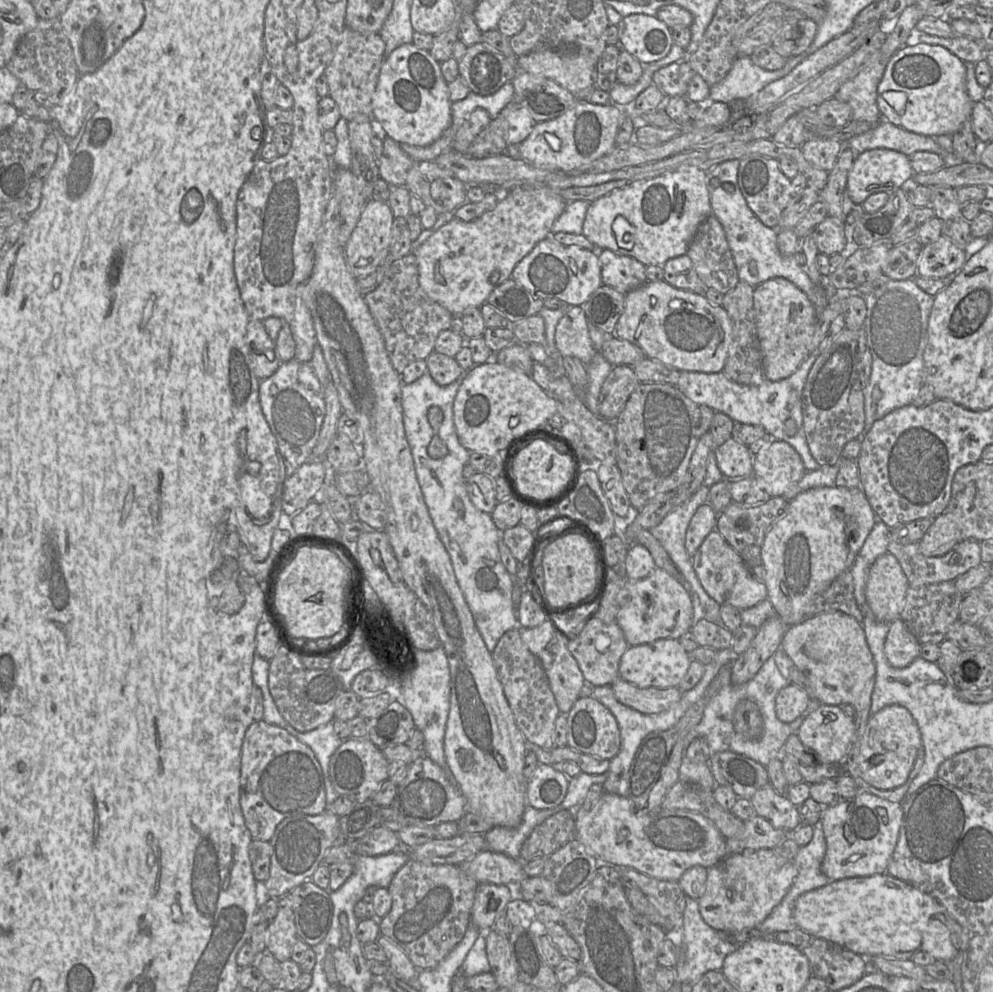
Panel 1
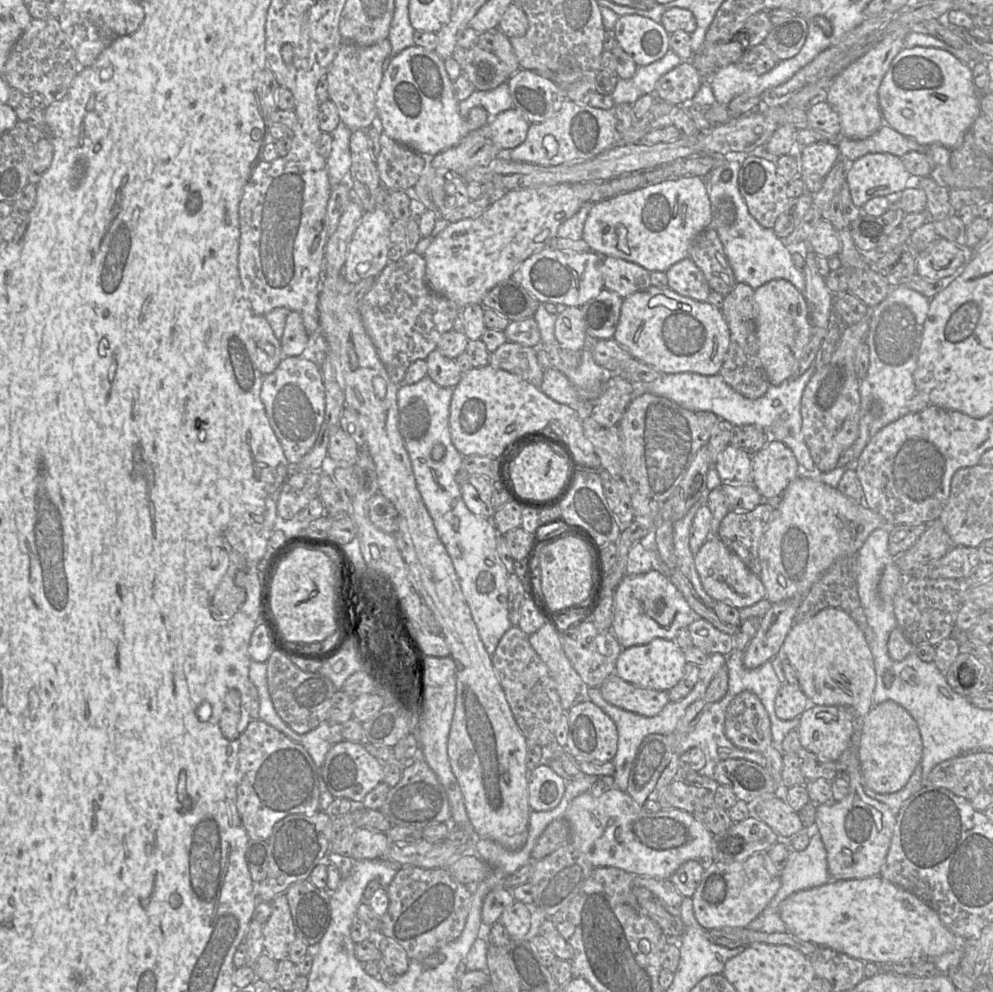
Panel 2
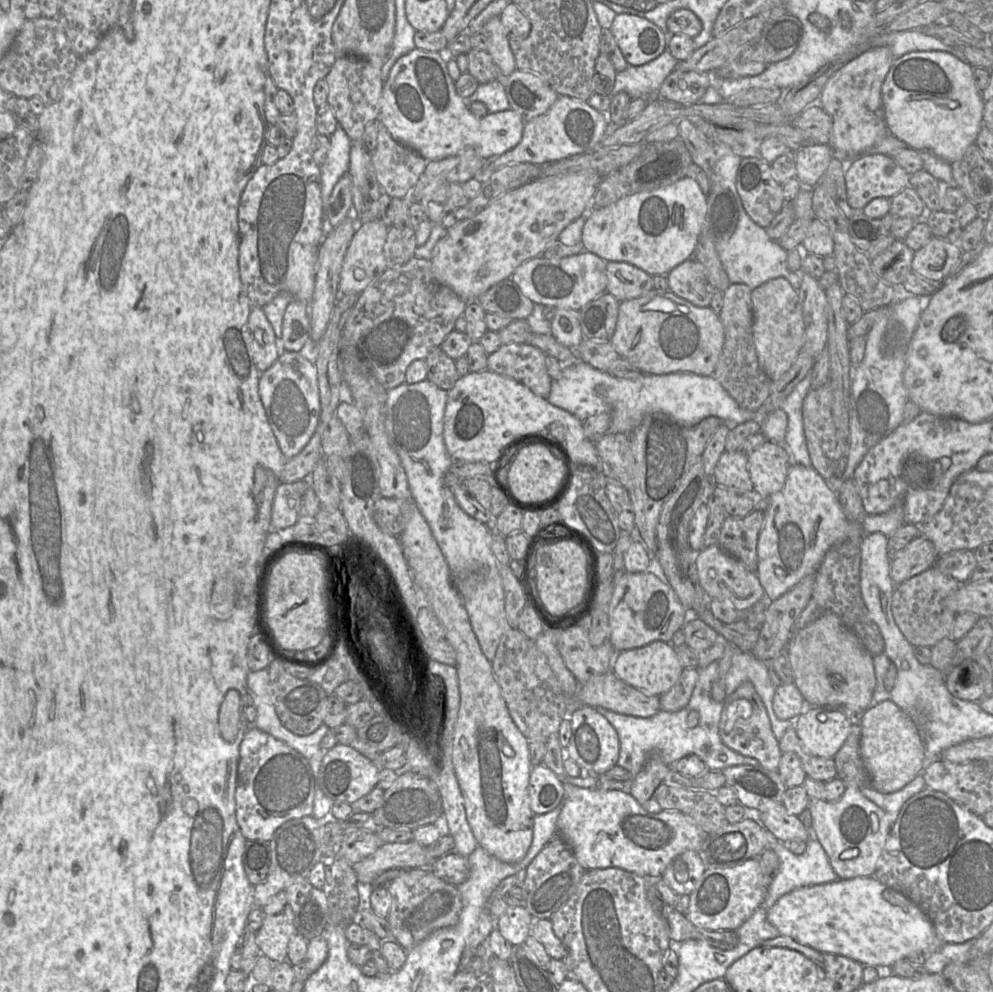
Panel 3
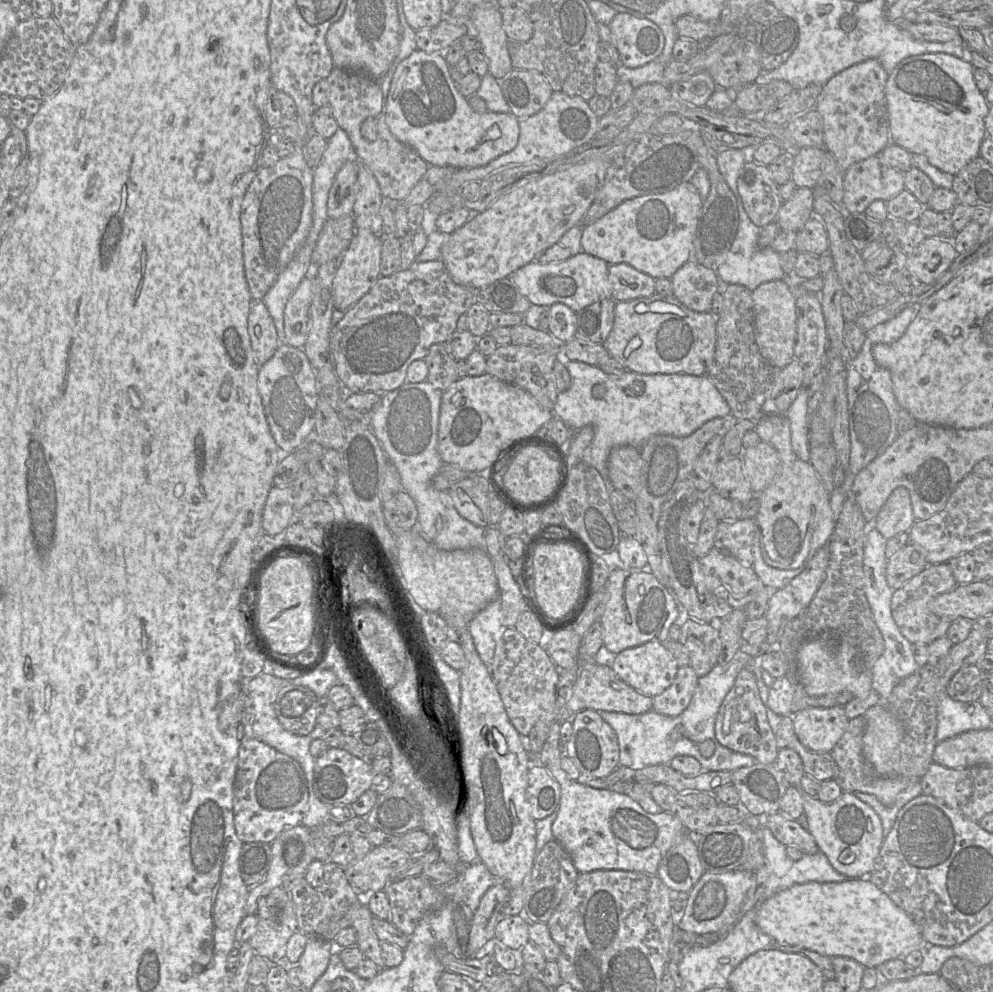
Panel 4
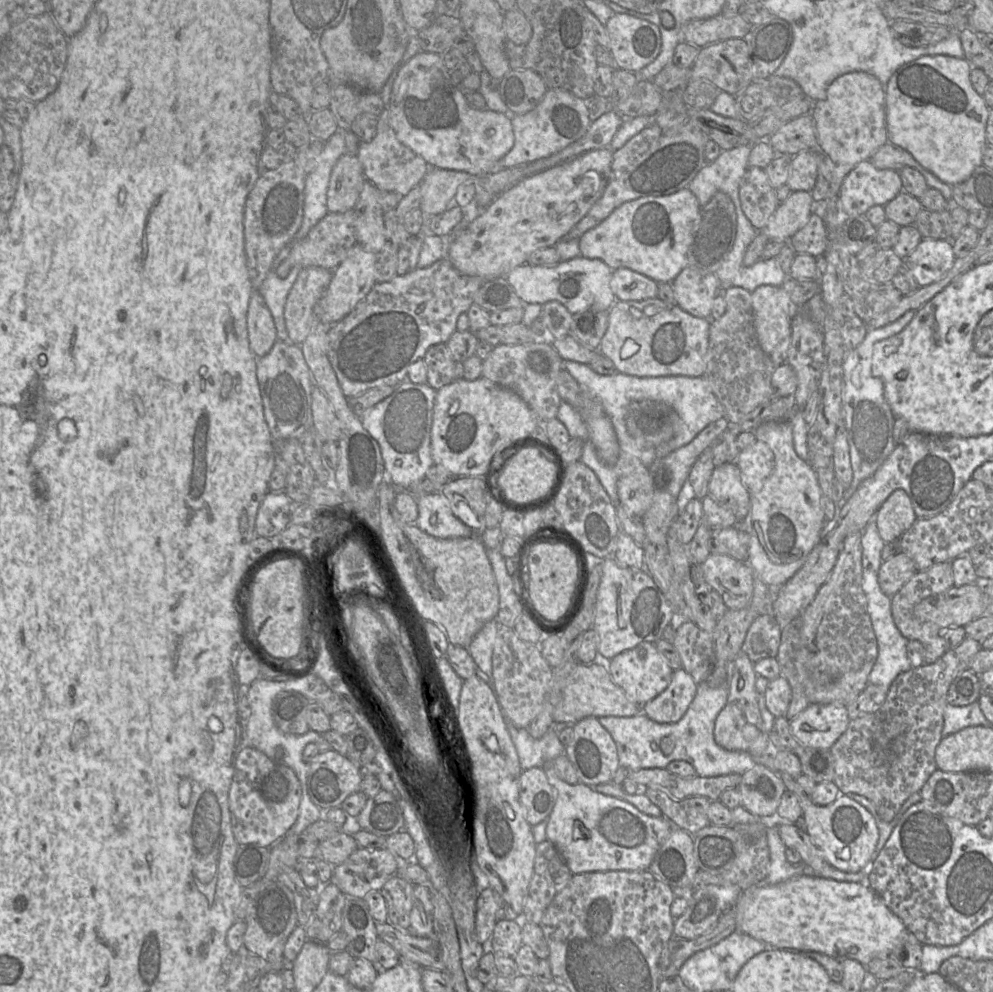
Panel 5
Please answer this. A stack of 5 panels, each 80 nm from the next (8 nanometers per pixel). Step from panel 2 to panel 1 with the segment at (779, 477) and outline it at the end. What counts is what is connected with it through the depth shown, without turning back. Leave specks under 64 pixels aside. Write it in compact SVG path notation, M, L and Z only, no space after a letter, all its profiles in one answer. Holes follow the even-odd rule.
M771 440L753 457L753 476L770 497L783 496L806 473L803 461L796 450L782 440Z

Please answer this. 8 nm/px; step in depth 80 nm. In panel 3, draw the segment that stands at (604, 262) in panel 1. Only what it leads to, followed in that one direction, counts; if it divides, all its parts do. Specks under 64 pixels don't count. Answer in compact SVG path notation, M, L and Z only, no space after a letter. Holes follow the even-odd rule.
M607 262L606 291L619 302L640 297L653 288L653 277L627 262Z

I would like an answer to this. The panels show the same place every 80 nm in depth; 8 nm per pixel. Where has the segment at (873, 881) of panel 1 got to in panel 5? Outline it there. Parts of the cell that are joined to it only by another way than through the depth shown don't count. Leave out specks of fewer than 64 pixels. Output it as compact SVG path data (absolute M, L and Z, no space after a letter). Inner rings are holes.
M802 875L777 885L764 883L743 890L733 908L736 914L736 931L777 949L812 951L838 961L856 960L864 966L875 958L888 956L898 945L915 941L914 935L908 931L902 920L866 883Z

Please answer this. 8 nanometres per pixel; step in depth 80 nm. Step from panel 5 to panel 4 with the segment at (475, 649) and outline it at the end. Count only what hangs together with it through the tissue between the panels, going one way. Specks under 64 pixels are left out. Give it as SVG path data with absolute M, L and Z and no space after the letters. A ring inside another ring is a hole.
M500 598L494 599L471 619L468 630L472 635L476 651L492 673L492 660L495 647L507 629L503 625L503 609Z

